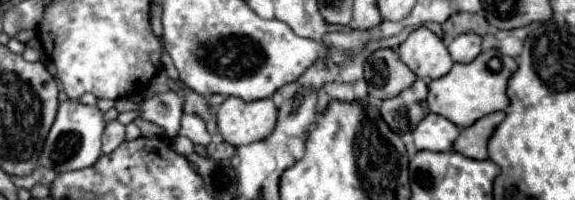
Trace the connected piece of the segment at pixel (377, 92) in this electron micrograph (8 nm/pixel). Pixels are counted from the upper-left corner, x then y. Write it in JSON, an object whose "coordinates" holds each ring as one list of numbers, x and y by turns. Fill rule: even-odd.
{"coordinates":[[378,49,368,55,364,65,368,93,374,99,390,99,410,87,416,79,412,69,396,55,394,49]]}

